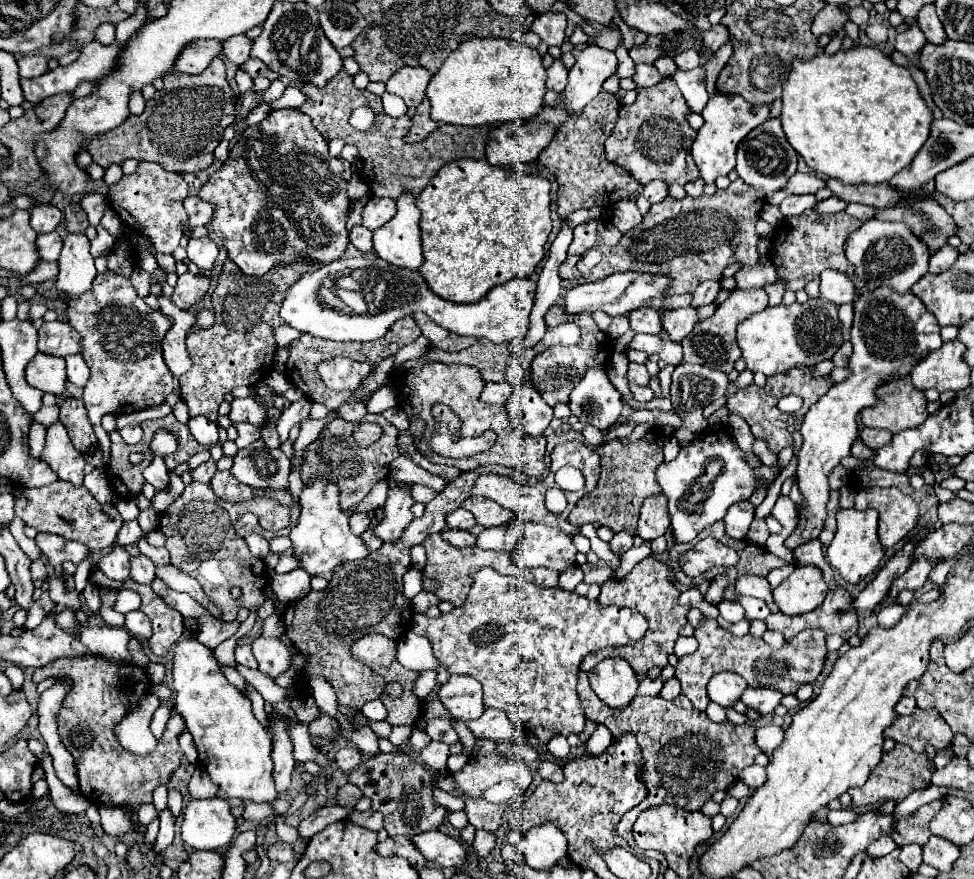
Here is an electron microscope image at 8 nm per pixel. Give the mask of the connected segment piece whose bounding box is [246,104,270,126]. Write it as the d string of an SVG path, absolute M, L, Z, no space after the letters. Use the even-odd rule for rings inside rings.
M262 104L262 106L258 106L248 118L246 118L246 124L248 126L254 126L254 124L258 124L258 122L262 122L266 116L270 114L270 108L268 108L268 104Z

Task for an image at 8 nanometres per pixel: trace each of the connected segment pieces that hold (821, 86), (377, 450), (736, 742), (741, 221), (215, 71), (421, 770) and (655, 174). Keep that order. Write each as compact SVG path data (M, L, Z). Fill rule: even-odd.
M852 46L848 50L840 50L836 54L820 54L814 56L810 60L794 60L792 70L788 74L788 80L782 84L782 114L780 114L780 122L782 122L782 130L790 142L790 146L804 158L804 162L808 164L810 170L814 170L816 174L824 174L828 178L836 178L844 184L880 184L880 182L888 182L896 172L900 172L902 168L906 168L912 158L918 154L918 148L922 148L922 144L926 142L928 134L930 134L930 122L932 122L932 112L928 110L928 106L924 104L924 100L918 94L916 82L912 80L910 72L904 66L898 66L890 60L890 56L882 54L878 48L874 46Z
M367 413L366 421L380 424L384 434L382 438L368 448L358 448L356 440L354 440L354 422L346 422L342 418L334 418L332 422L328 422L320 436L308 446L306 456L304 456L304 464L302 464L302 480L310 482L316 476L326 476L330 480L334 480L340 486L340 506L342 510L356 506L360 500L366 498L366 494L372 490L372 486L380 480L384 480L388 476L388 468L390 462L394 458L400 456L396 440L398 440L398 430L382 416L382 414Z
M580 672L578 696L586 710L586 718L596 724L604 724L614 740L620 740L626 732L634 734L638 740L644 772L642 782L646 784L648 796L646 800L642 800L642 804L626 812L626 816L622 816L620 824L616 824L614 828L614 834L628 840L628 844L634 842L632 824L642 810L660 804L670 804L684 810L700 810L716 790L728 790L738 780L738 772L750 766L754 762L754 756L762 752L756 746L756 728L752 724L716 724L706 716L706 712L696 710L684 694L674 700L664 700L660 696L636 696L626 708L614 710L606 708L606 704L598 700L598 696L590 688L586 672Z
M734 180L730 182L730 186L726 190L716 190L714 196L686 196L682 200L674 200L674 198L664 198L662 202L654 204L648 214L644 216L642 224L636 226L634 230L626 232L624 238L616 244L616 246L596 246L590 248L588 252L582 254L582 258L578 260L578 270L582 272L582 276L588 282L596 282L602 280L606 276L612 276L616 272L622 270L632 270L632 272L648 272L654 276L670 276L670 290L666 290L668 294L688 294L692 292L700 282L704 280L720 280L722 278L722 270L728 264L746 264L746 266L754 266L758 262L758 252L756 252L756 244L758 244L758 236L756 236L756 222L760 220L760 210L766 202L766 196L762 196L762 192L750 188L748 184L744 184L744 180Z
M214 58L210 66L196 76L170 72L170 76L164 76L164 88L146 102L146 110L140 116L128 116L118 128L94 136L86 150L102 168L134 158L156 162L176 174L198 172L214 162L214 150L222 140L222 136L216 134L222 134L235 120L230 106L234 108L236 102L220 58Z
M406 752L376 754L354 768L348 776L348 782L356 784L364 796L372 800L372 810L384 814L384 828L390 836L414 836L428 830L438 830L446 808L440 806L432 796L432 776L418 758L412 758Z
M666 78L654 88L640 88L634 104L620 106L618 122L606 140L606 158L630 172L640 184L660 178L666 184L678 182L684 186L696 180L700 172L690 154L696 132L692 132L686 112L690 112L688 104L672 78Z

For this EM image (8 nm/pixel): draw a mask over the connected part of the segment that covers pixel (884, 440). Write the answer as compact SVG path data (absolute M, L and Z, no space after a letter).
M862 428L860 430L860 440L868 446L868 448L882 448L892 440L892 432L890 430L876 430L876 428Z

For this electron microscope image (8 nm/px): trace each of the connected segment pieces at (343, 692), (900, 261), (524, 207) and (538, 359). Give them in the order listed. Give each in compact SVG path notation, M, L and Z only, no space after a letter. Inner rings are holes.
M478 466L476 470L464 472L458 480L450 482L432 502L426 504L426 512L422 518L414 518L412 524L404 530L400 542L384 542L380 550L372 552L366 560L356 560L350 564L342 564L332 580L328 582L328 588L322 592L310 592L304 598L290 602L284 612L284 626L286 636L292 640L292 644L302 654L308 656L310 664L306 666L300 682L300 690L310 694L308 680L316 674L324 676L336 690L340 710L350 720L354 714L361 714L364 702L378 698L386 682L382 676L378 676L368 666L360 664L350 656L350 644L358 640L360 636L366 636L370 632L380 633L395 641L403 637L412 625L412 608L410 600L402 594L402 576L410 568L410 548L420 544L430 534L446 528L446 514L456 510L462 500L470 496L470 488L474 486L474 480L482 474L499 474L510 476L515 482L527 485L529 478L512 468L505 466Z
M868 220L848 236L846 256L856 268L856 276L866 282L866 288L892 286L896 292L908 292L926 272L930 252L922 240L918 240L910 228L902 222Z
M462 158L442 166L430 184L418 194L416 206L422 212L420 230L424 262L420 274L434 294L458 304L478 302L496 284L508 282L516 276L530 276L544 256L544 244L552 230L550 182L544 176L492 166L486 158Z
M554 304L548 308L544 320L546 320L546 326L558 326L562 322L574 322L582 330L580 342L576 342L572 346L560 346L560 344L550 346L544 352L536 354L532 360L532 384L534 384L534 388L550 406L556 406L556 404L568 400L568 394L578 384L578 380L584 376L586 368L606 368L608 366L608 360L612 354L612 342L608 340L608 336L604 332L598 330L598 326L590 314L568 316L562 312L562 308L558 304Z

